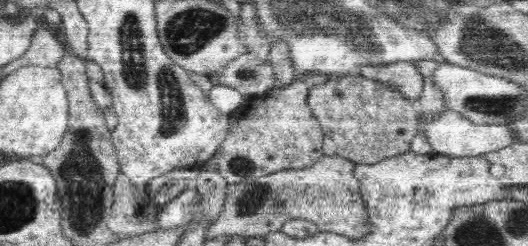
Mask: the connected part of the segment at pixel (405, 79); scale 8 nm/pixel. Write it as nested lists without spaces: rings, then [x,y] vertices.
[[[398,61],[388,65],[366,65],[366,67],[360,69],[360,76],[396,90],[410,103],[417,105],[424,90],[425,79],[414,62]]]

